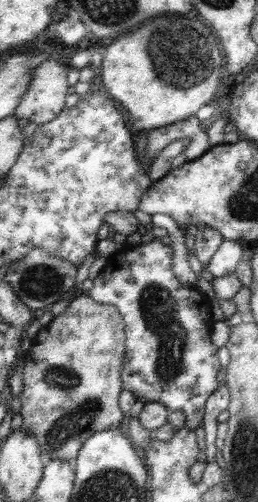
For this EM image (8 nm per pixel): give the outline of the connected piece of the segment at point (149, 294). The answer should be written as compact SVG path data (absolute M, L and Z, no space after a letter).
M157 239L141 243L131 250L117 252L107 261L100 275L94 280L94 288L88 295L96 301L115 305L126 318L127 352L123 381L126 389L140 397L142 401L161 402L173 412L187 414L187 428L196 430L205 423L207 401L219 389L219 373L223 369L219 348L211 341L215 327L212 300L198 290L187 287L174 270L175 246L168 239Z

